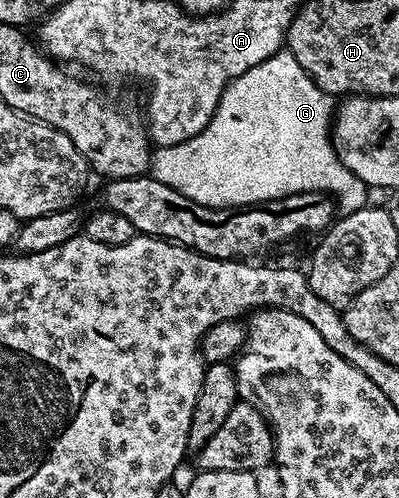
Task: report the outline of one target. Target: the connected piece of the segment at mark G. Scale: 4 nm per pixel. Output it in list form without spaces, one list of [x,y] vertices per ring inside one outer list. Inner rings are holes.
[[[284,49],[241,73],[225,89],[209,125],[189,141],[154,152],[150,174],[157,181],[177,189],[189,201],[206,207],[249,207],[293,193],[324,191],[335,200],[343,215],[368,206],[369,188],[343,162],[333,142],[333,99],[324,93],[297,65],[291,52]]]

